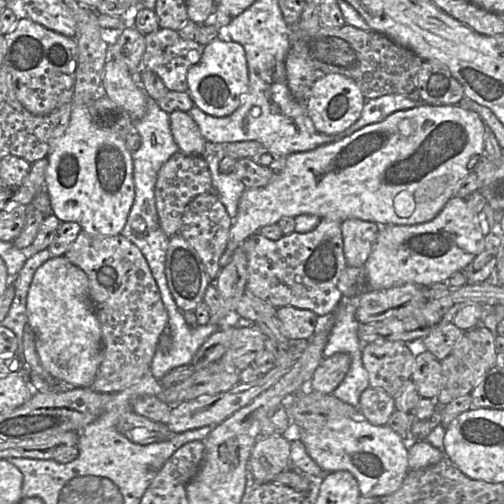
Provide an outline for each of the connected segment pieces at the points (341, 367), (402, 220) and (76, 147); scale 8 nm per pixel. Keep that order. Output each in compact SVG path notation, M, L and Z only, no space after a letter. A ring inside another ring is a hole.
M336 353L325 358L310 381L311 389L324 394L332 394L344 380L350 366L351 358L346 353Z
M422 105L395 111L382 121L368 124L337 141L324 144L309 151L292 153L284 159L281 169L275 171L274 177L269 184L261 188L245 189L239 201L238 213L236 217L232 219L230 237L226 249L232 249L234 251L250 236L258 233L262 227L277 224L283 217L295 218L301 214L312 214L318 216L320 219L329 219L339 222L348 218L357 218L374 222L380 226L416 225L431 221L440 213L449 199L454 196L458 184L468 174L474 171L479 160L484 156L484 127L485 123L476 112L458 105Z
M73 105L65 133L52 141L47 155L48 166L45 190L48 192L53 214L60 222L76 222L82 230L95 236L120 235L127 222L135 199L132 152L117 133L98 127L90 114L90 106Z

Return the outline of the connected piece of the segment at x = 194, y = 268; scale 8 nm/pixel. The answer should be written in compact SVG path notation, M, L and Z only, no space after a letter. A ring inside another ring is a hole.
M179 233L169 239L165 275L171 295L181 311L194 311L211 283L196 250Z

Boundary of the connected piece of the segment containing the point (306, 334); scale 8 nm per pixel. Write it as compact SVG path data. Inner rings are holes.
M283 306L276 309L282 333L290 340L310 340L315 332L318 316L305 309Z

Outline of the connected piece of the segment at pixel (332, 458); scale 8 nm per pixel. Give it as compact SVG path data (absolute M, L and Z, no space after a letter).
M350 418L335 419L316 433L301 432L299 439L324 472L349 471L358 482L360 494L365 497L393 494L401 487L410 470L404 441L387 425L374 425L367 420Z

